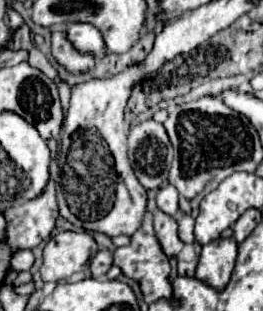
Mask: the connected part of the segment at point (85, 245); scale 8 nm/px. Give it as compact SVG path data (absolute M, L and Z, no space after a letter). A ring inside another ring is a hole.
M58 233L48 239L44 247L44 263L40 267L42 281L60 283L72 273L82 271L98 251L94 239L88 233Z

